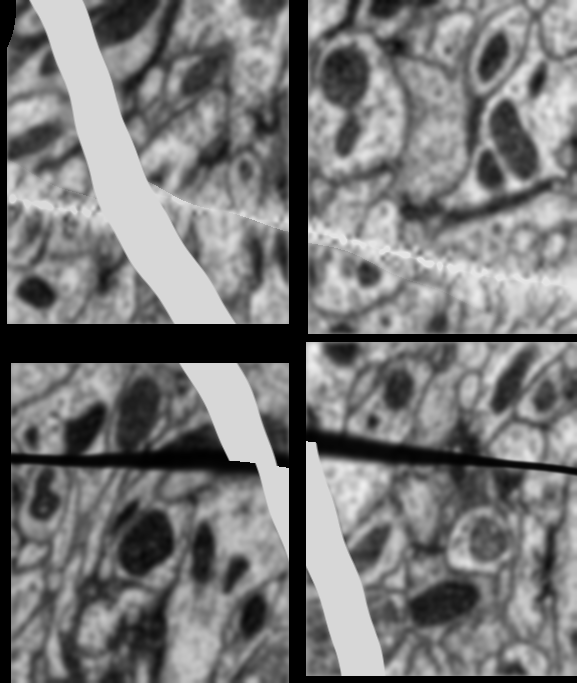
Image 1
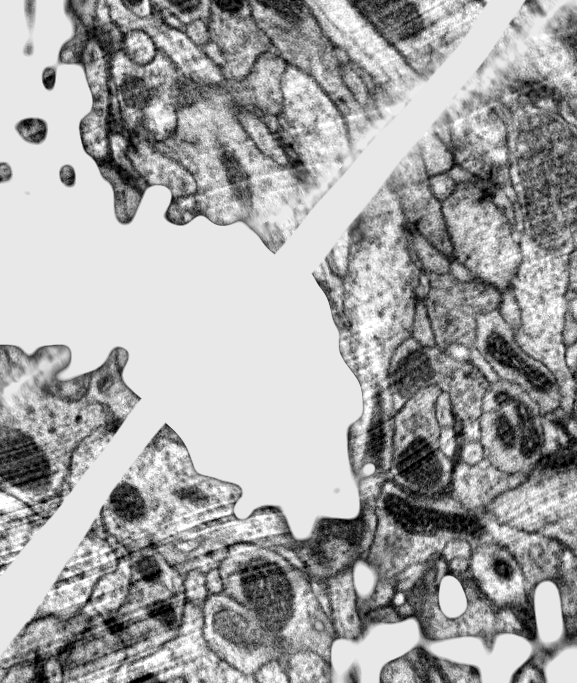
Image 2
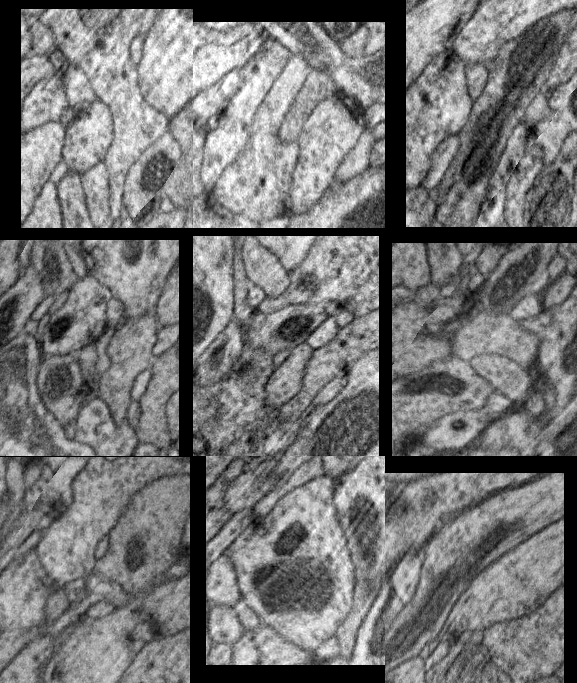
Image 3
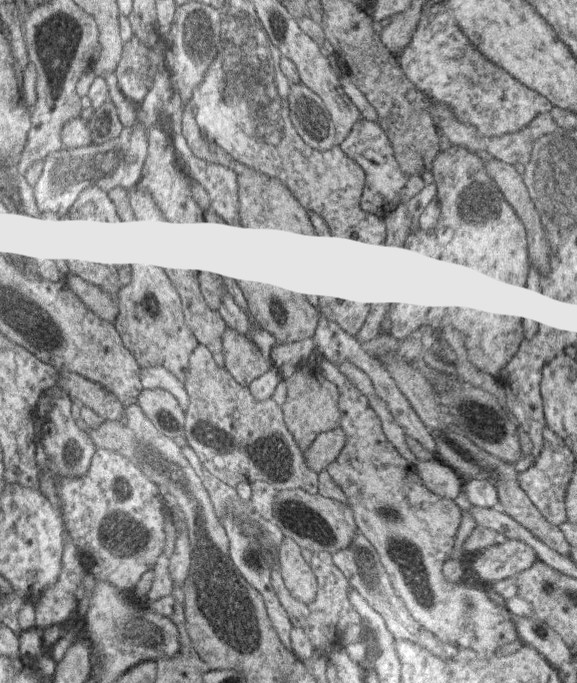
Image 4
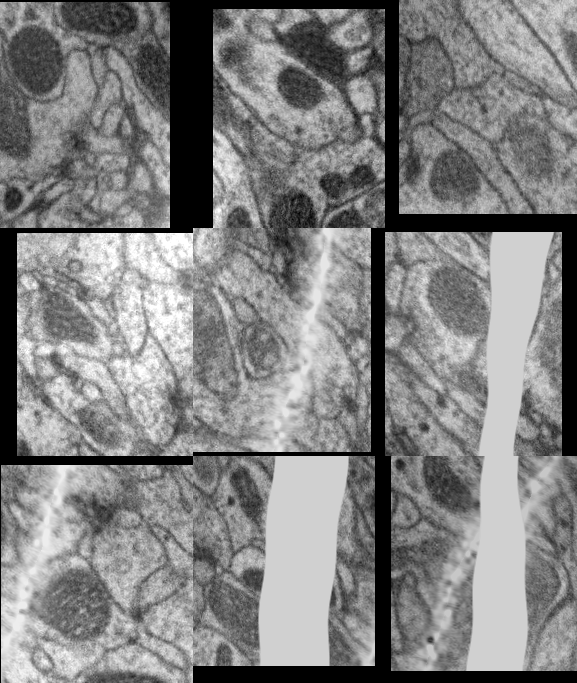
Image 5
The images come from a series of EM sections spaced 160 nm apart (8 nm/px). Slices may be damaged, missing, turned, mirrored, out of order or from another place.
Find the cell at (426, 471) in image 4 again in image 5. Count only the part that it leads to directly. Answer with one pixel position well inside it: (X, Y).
(151, 395)

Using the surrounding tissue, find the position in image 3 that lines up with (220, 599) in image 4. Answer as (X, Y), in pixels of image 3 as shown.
(356, 428)

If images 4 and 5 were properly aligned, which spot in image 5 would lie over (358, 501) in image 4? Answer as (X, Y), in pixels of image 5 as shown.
(176, 648)

